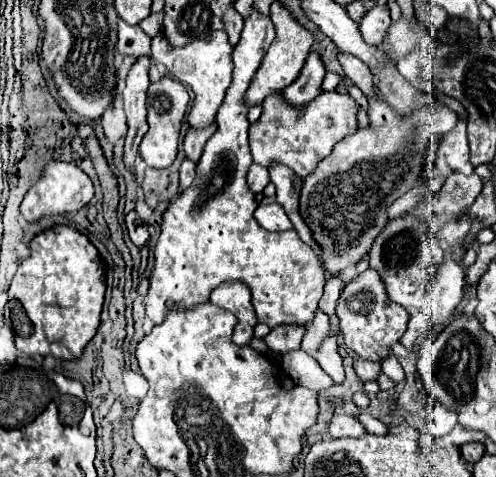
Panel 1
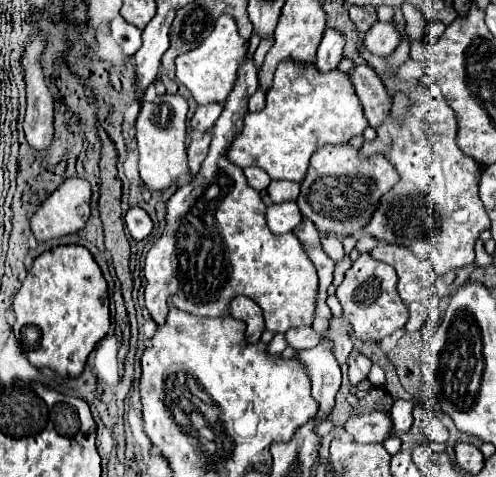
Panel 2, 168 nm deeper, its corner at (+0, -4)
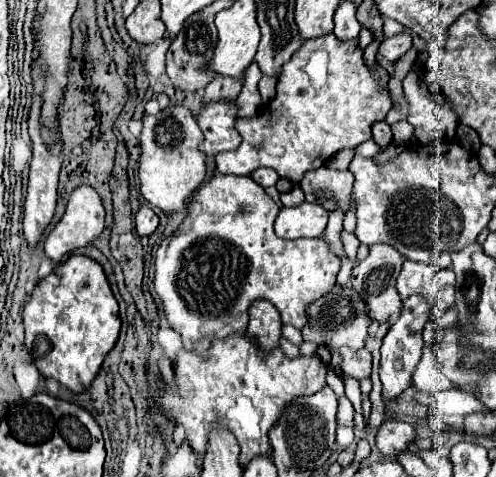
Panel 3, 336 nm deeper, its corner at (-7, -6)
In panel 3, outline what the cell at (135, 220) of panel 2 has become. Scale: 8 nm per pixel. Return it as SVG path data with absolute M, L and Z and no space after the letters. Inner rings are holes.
M141 207L135 215L135 229L141 237L149 237L159 225L159 217L149 209L149 207Z

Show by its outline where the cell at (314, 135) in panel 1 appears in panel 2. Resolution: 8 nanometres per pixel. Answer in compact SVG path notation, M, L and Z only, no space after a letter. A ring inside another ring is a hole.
M282 61L274 71L274 81L270 91L266 93L266 107L258 113L248 113L244 117L244 125L238 137L228 147L228 159L234 165L246 167L260 167L276 181L302 181L310 163L310 157L324 145L344 145L352 137L362 135L368 127L362 105L354 93L354 85L348 73L342 73L338 67L332 71L318 71L316 65L300 63L300 61Z

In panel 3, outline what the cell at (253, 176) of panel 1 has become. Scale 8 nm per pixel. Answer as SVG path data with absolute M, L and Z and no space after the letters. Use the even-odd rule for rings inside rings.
M257 169L257 171L251 173L251 179L255 183L259 183L261 187L271 187L271 185L275 185L279 181L279 175L275 171L271 171L271 169Z

